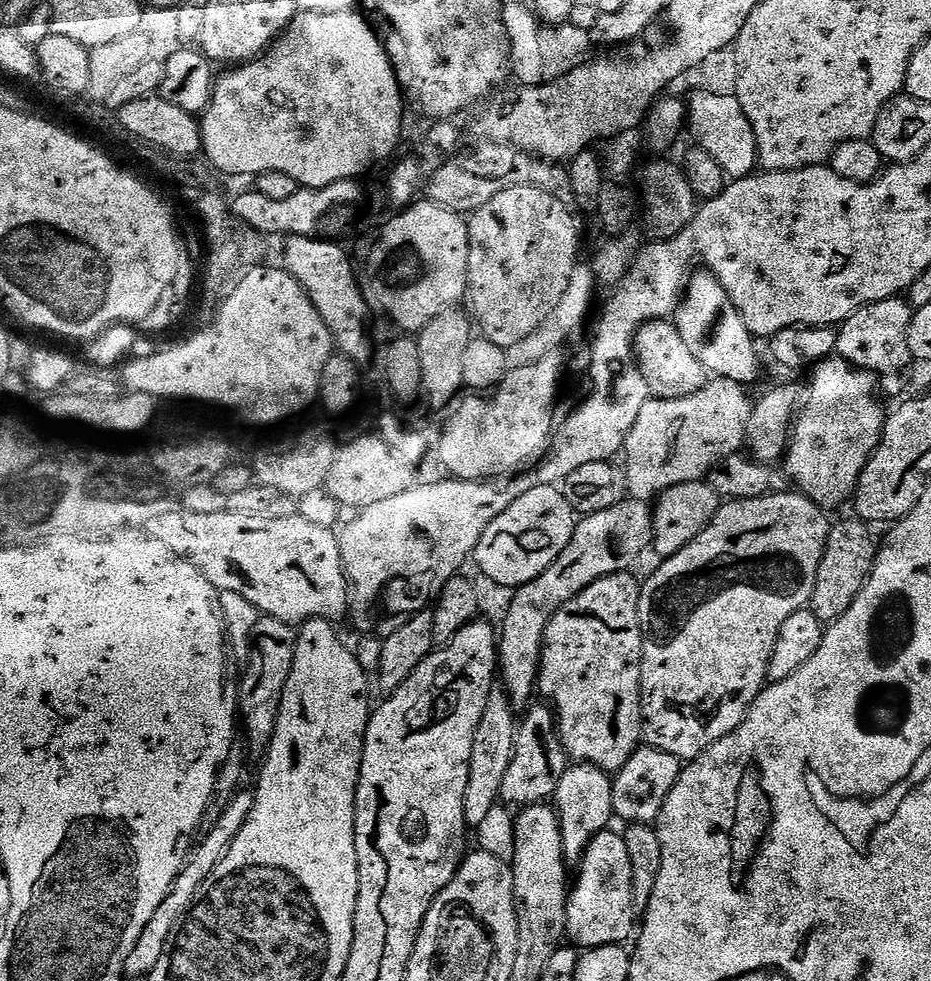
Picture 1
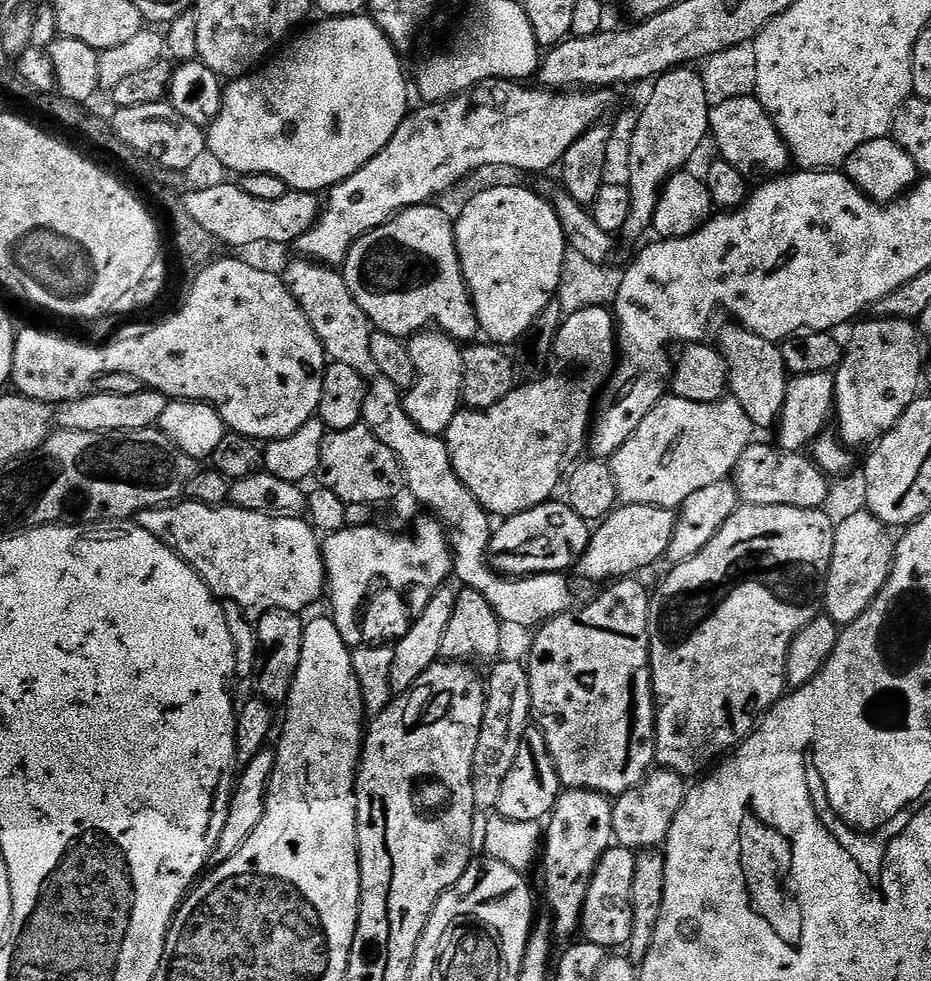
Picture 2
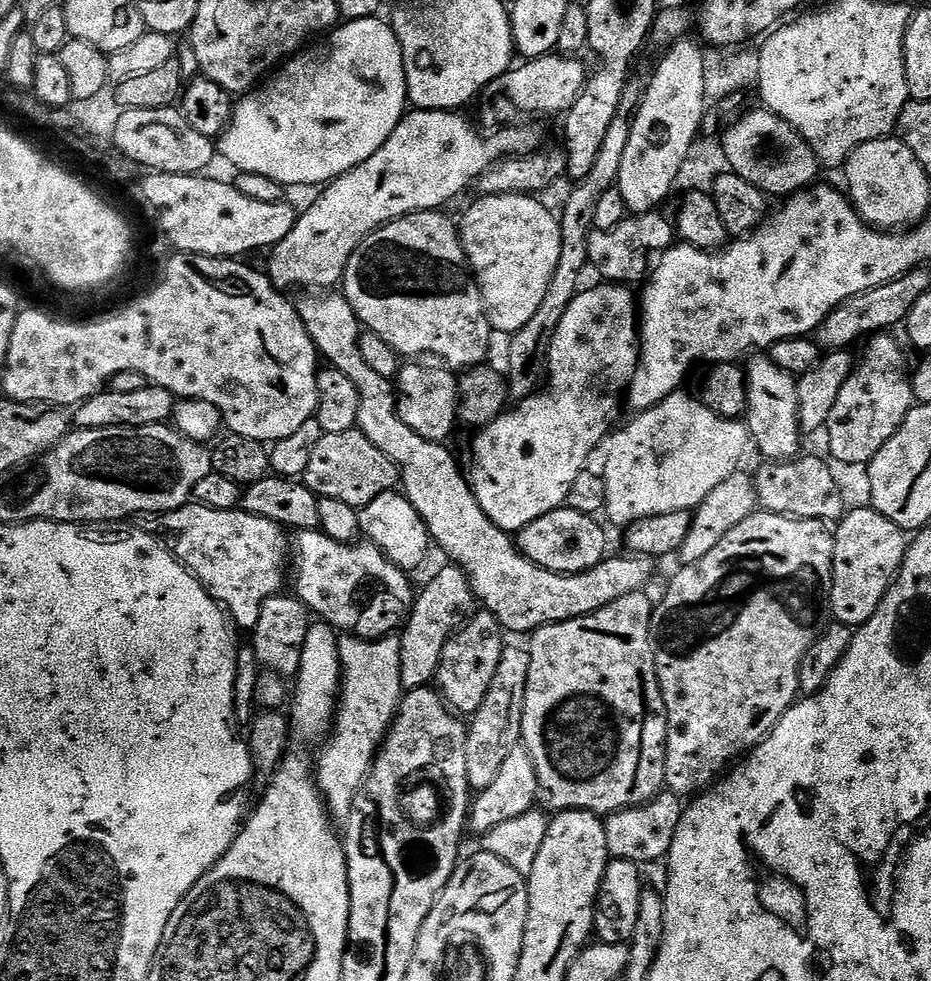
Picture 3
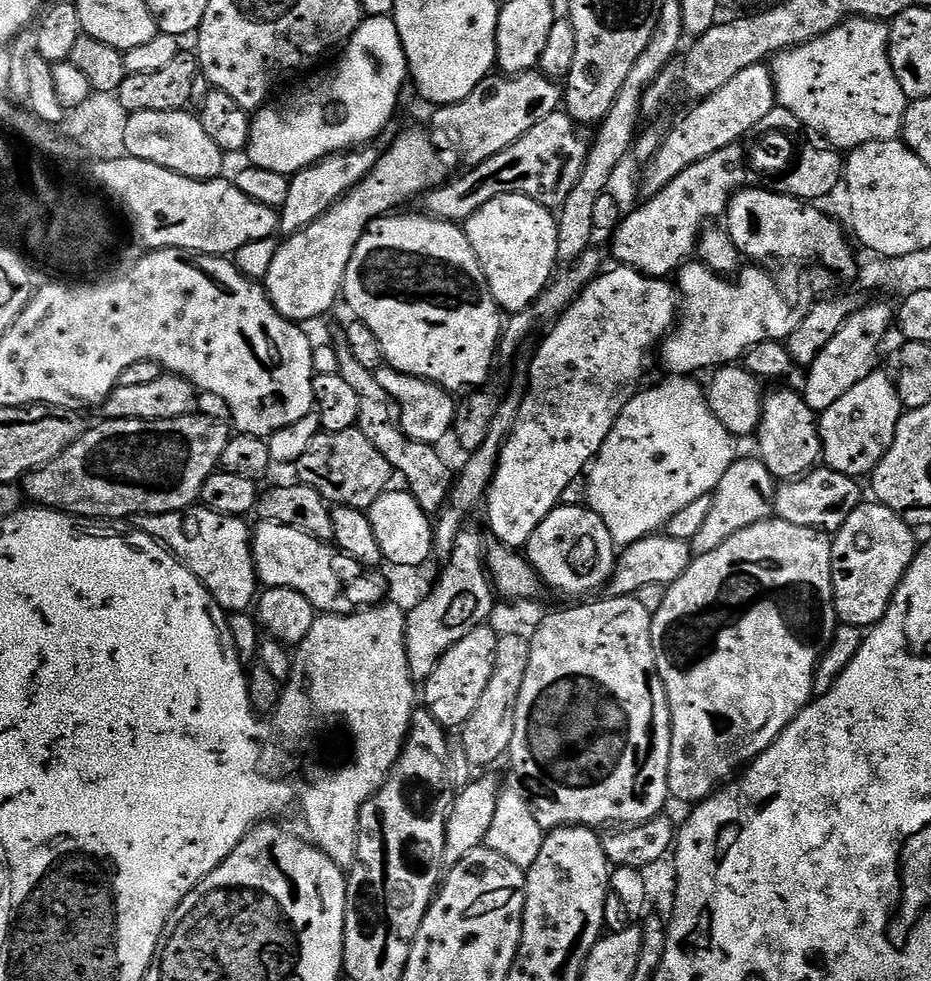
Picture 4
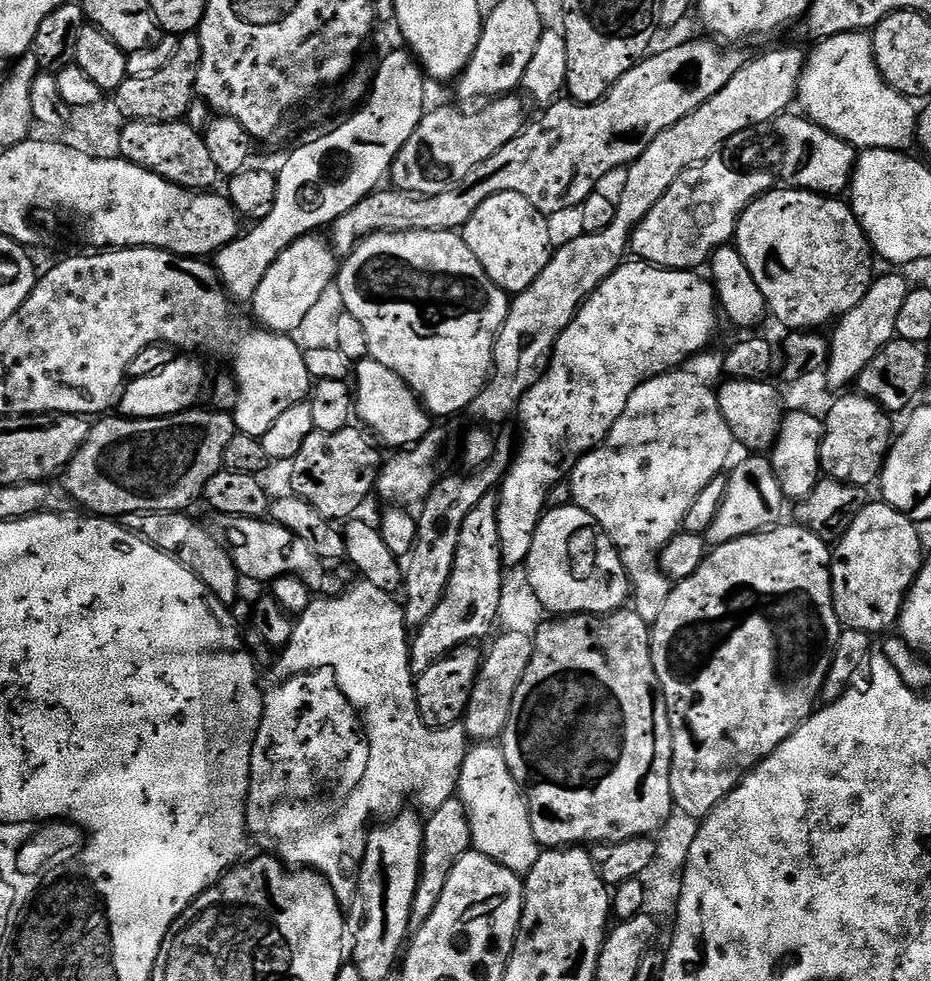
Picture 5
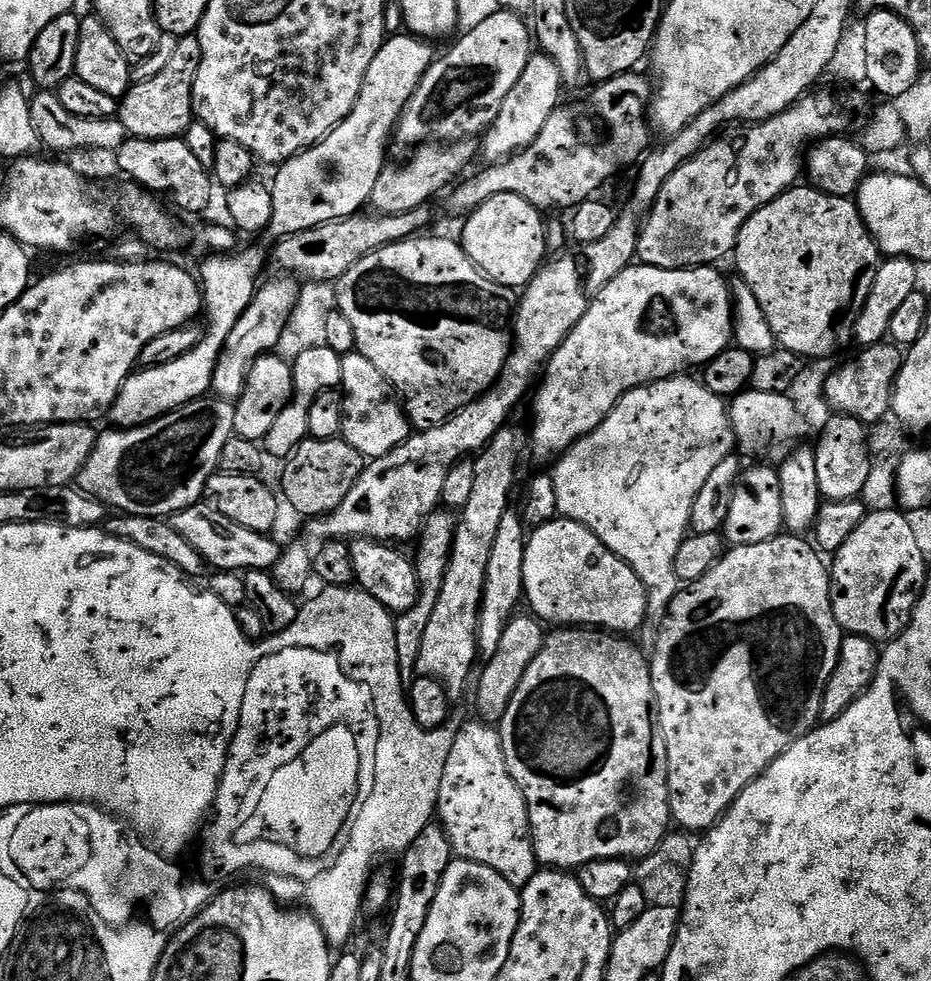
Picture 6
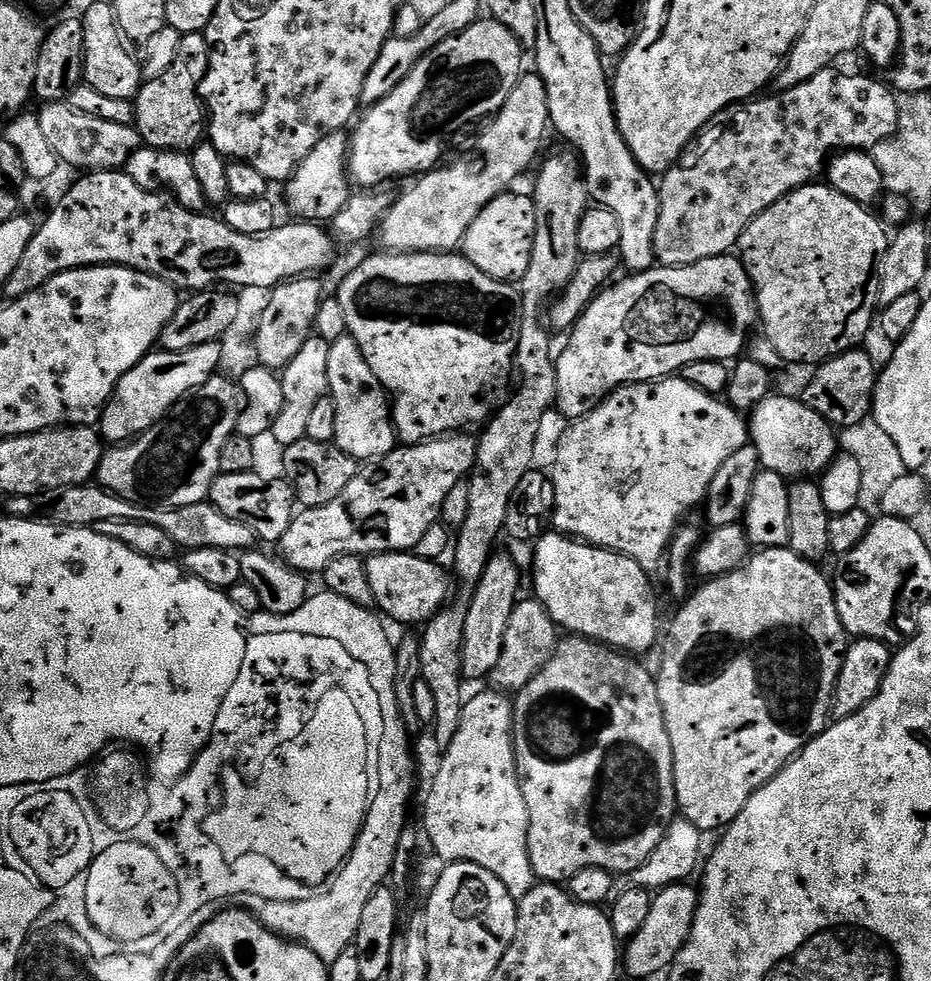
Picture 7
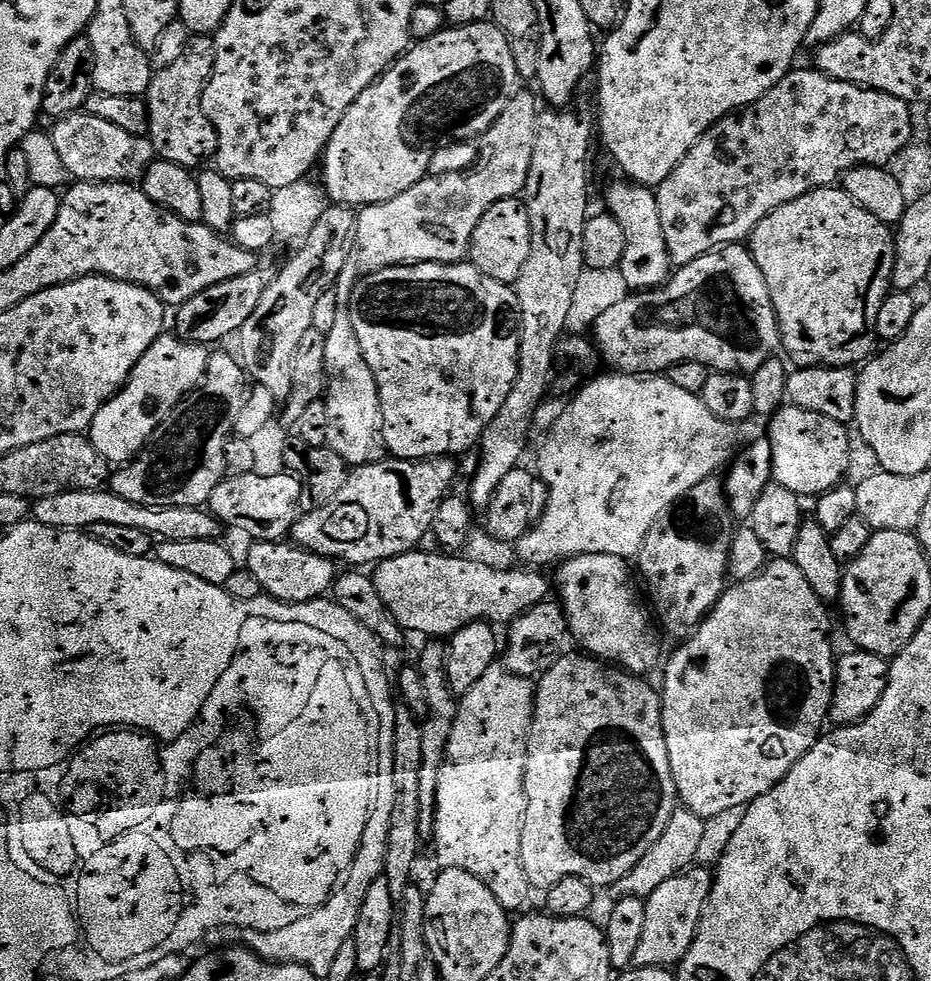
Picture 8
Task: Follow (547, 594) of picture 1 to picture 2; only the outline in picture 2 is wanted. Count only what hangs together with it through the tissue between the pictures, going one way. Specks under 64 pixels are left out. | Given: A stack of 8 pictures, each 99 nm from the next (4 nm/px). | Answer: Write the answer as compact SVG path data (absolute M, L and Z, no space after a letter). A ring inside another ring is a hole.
M621 503L595 525L588 538L588 549L579 558L578 569L588 580L615 582L635 577L642 567L658 564L667 557L675 525L676 512L671 508Z

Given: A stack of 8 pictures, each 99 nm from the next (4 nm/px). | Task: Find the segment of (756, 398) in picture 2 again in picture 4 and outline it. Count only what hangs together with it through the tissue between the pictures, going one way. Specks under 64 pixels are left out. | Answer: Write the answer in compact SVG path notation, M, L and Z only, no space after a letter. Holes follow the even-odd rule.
M784 388L781 392L764 396L764 409L760 427L756 429L755 443L760 443L758 459L770 470L777 481L796 480L817 467L822 460L820 425L817 413L810 410L799 391Z

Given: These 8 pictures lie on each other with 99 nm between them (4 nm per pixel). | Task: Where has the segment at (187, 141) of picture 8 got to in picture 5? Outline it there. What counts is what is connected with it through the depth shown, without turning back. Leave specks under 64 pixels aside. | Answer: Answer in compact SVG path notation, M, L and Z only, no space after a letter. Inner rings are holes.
M184 34L180 45L174 50L174 58L149 76L129 76L114 93L114 103L122 110L125 121L149 120L150 122L180 122L185 119L188 108L196 96L196 79L202 62L202 42L199 35Z

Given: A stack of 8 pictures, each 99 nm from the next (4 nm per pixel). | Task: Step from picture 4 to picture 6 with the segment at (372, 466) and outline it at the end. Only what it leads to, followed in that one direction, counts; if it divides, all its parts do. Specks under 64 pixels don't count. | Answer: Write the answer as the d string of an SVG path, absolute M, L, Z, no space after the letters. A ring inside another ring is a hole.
M343 438L335 440L303 440L298 450L287 457L284 468L283 499L300 516L319 518L327 516L350 494L366 467L366 457L358 454Z

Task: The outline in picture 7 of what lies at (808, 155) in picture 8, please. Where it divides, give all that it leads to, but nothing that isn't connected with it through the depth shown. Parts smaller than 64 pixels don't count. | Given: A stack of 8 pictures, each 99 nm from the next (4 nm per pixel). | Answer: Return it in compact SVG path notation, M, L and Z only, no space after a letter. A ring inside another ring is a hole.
M836 71L819 72L794 88L779 91L778 96L753 99L747 105L748 113L741 128L736 124L709 127L699 143L689 147L663 173L658 184L658 230L654 230L654 254L659 267L685 268L706 258L731 253L739 245L740 236L751 220L784 196L813 183L819 177L816 175L825 171L833 154L845 150L871 150L895 135L900 127L897 93L887 83L879 84L868 76L847 76Z

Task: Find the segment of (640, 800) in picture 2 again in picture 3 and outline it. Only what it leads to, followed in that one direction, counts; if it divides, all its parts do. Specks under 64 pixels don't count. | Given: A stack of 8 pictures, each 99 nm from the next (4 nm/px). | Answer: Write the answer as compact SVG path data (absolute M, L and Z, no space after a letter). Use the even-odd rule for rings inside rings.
M664 790L654 799L639 804L636 808L624 808L621 812L611 813L604 820L609 857L641 866L663 861L674 842L674 834L678 830L678 822L684 809L681 797Z

